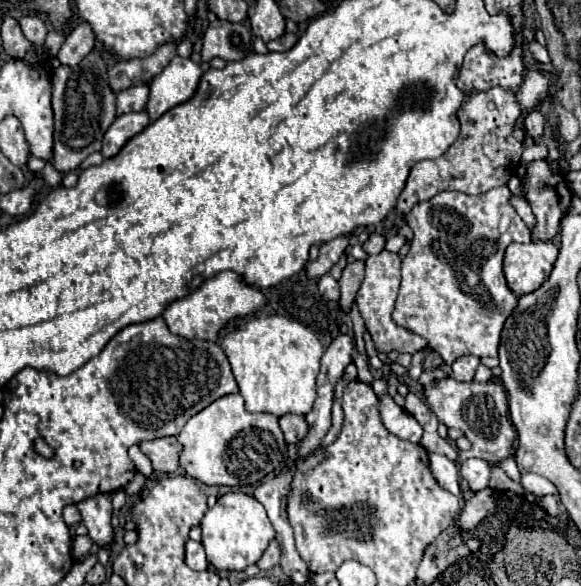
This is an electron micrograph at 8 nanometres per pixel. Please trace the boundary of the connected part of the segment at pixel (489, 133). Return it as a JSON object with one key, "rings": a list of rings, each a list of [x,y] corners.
{"rings":[[[528,70],[526,80],[522,82],[522,88],[514,92],[506,92],[502,88],[490,88],[486,92],[470,94],[464,106],[456,112],[460,120],[460,136],[458,140],[448,148],[446,154],[442,154],[436,160],[422,160],[418,162],[408,176],[406,188],[402,190],[398,202],[396,202],[396,216],[400,220],[402,214],[410,212],[410,208],[422,200],[430,200],[430,196],[442,192],[442,190],[458,190],[466,194],[482,194],[492,188],[504,186],[510,176],[516,174],[516,168],[520,164],[522,144],[514,140],[512,128],[520,120],[520,116],[526,110],[532,110],[542,98],[546,98],[550,90],[548,78],[540,70]]]}

